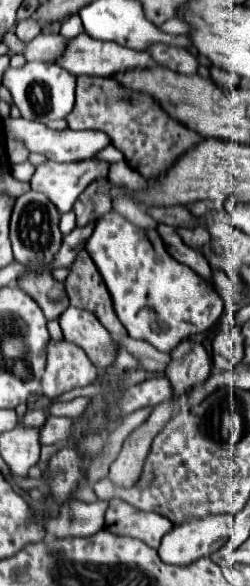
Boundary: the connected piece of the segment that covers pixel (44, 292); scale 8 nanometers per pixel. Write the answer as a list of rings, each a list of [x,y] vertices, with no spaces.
[[[50,273],[24,275],[20,279],[20,287],[40,305],[46,319],[58,319],[58,315],[68,307],[64,285],[54,281]]]

